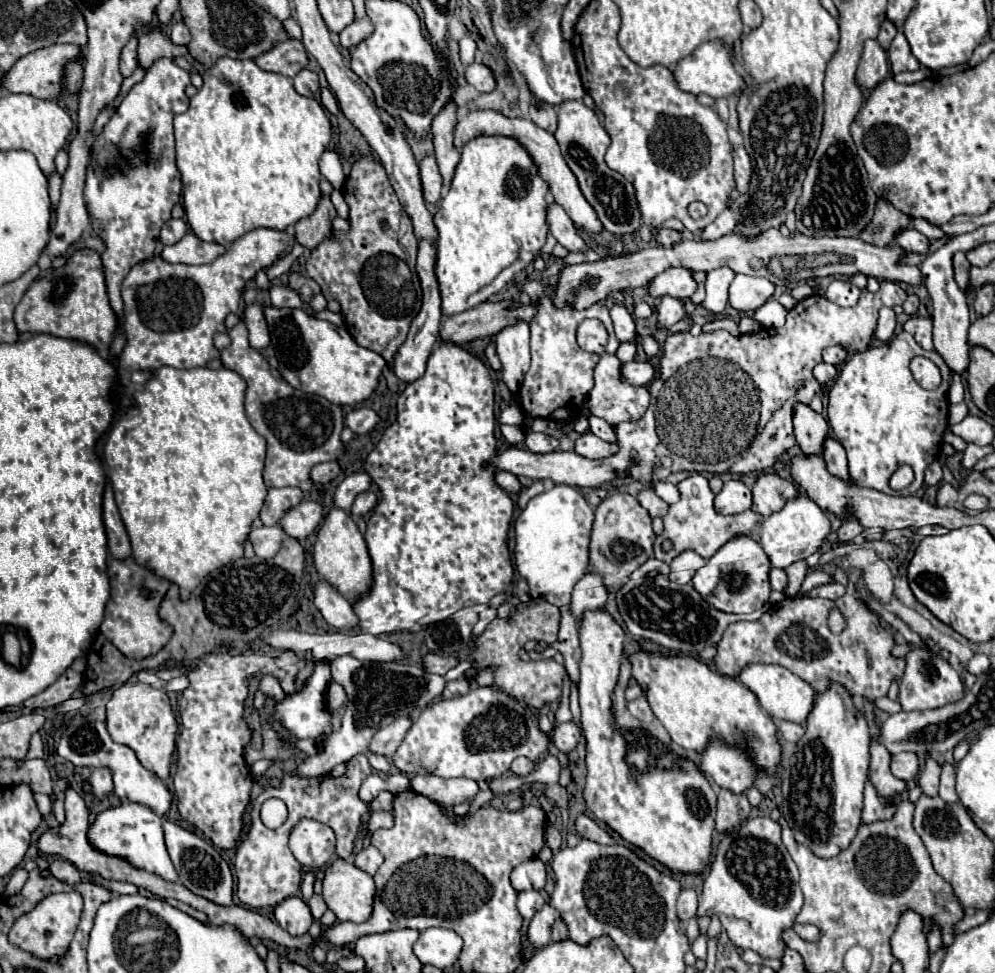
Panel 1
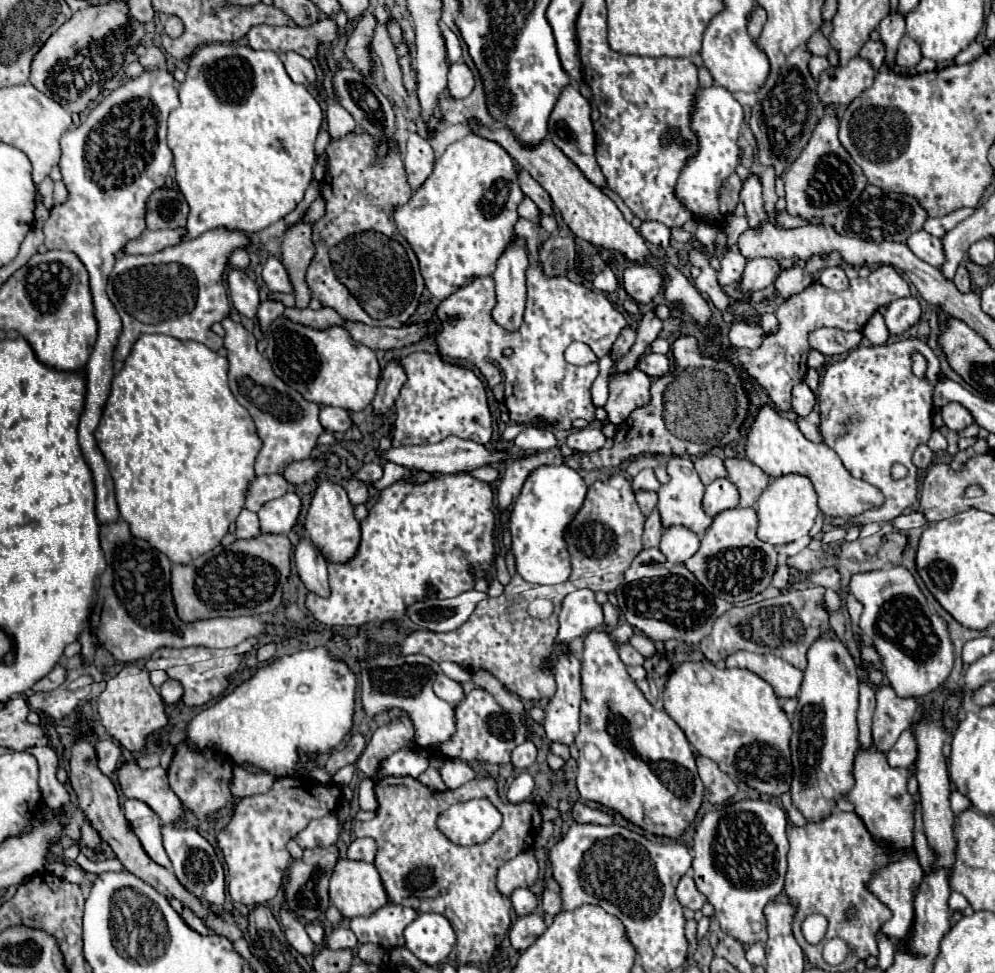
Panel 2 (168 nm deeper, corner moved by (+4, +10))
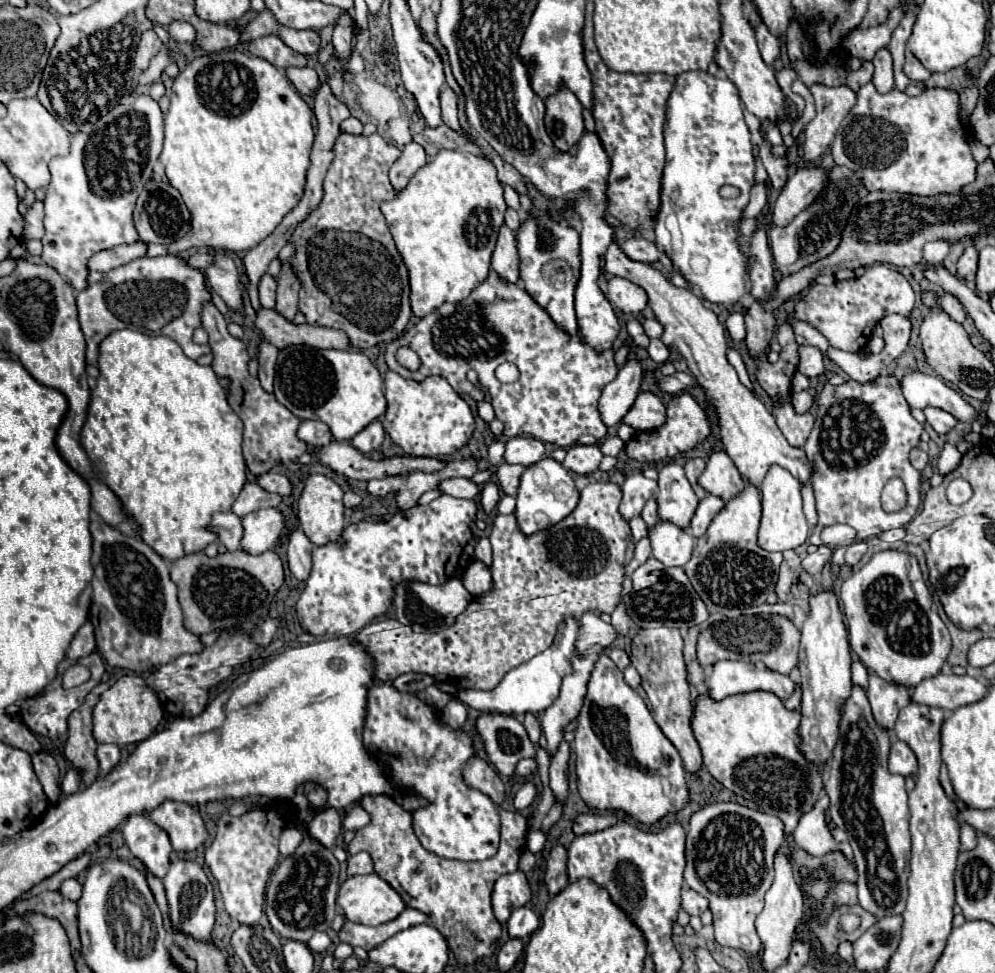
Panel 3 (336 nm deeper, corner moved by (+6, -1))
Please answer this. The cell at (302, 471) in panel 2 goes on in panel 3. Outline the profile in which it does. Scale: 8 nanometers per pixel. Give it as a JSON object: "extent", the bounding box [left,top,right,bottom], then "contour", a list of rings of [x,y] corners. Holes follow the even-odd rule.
{"extent":[257,471,293,495],"contour":[[[271,471],[271,473],[265,473],[257,479],[257,483],[265,489],[265,491],[271,491],[271,493],[279,493],[279,495],[291,495],[293,491],[293,481],[289,479],[287,473],[281,473],[281,471]]]}

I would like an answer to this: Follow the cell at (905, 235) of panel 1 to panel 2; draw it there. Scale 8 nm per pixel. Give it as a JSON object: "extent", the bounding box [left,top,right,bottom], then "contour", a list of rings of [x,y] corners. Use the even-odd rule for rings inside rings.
{"extent":[907,230,945,268],"contour":[[[925,230],[915,232],[913,236],[909,236],[907,246],[913,250],[913,254],[921,260],[925,260],[927,264],[941,268],[945,264],[945,254],[943,254],[943,244],[939,238],[927,234]]]}

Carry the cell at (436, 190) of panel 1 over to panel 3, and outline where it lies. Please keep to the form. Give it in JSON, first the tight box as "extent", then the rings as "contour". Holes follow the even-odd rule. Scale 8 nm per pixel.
{"extent":[389,141,427,191],"contour":[[[415,141],[407,143],[401,157],[389,169],[389,179],[391,179],[391,185],[395,187],[395,191],[403,191],[403,187],[407,187],[409,179],[421,167],[425,167],[425,163],[427,163],[425,161],[425,149]]]}

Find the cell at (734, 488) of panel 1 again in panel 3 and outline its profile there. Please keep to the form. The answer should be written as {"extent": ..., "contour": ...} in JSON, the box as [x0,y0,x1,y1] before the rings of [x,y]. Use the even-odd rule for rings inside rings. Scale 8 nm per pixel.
{"extent":[691,495,725,537],"contour":[[[707,495],[703,501],[699,501],[699,507],[693,515],[691,521],[691,535],[693,537],[703,537],[707,533],[707,527],[711,523],[711,519],[725,507],[723,499],[719,499],[717,495]]]}

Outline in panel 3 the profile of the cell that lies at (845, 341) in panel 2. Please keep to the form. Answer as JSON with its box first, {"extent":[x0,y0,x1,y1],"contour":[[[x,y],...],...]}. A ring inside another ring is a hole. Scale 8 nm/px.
{"extent":[787,315,829,355],"contour":[[[791,315],[787,317],[787,321],[791,321],[793,329],[795,329],[795,339],[799,345],[813,345],[813,347],[819,347],[819,351],[823,355],[827,355],[827,349],[829,349],[829,341],[815,329],[811,327],[809,323],[803,323],[803,321],[795,321]]]}

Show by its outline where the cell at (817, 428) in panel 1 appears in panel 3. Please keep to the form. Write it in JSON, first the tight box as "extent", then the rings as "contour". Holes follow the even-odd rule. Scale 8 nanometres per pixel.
{"extent":[791,391,813,413],"contour":[[[799,391],[791,395],[791,405],[795,407],[795,413],[807,413],[813,405],[813,397],[807,391]]]}

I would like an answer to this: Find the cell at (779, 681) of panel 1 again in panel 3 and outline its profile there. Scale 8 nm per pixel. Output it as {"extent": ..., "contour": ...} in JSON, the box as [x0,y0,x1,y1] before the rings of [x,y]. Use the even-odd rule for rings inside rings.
{"extent":[705,661,795,701],"contour":[[[717,661],[705,687],[713,699],[725,699],[733,693],[747,691],[771,691],[781,701],[787,701],[795,691],[795,683],[789,675],[781,675],[771,669],[757,669],[753,663],[745,661]]]}

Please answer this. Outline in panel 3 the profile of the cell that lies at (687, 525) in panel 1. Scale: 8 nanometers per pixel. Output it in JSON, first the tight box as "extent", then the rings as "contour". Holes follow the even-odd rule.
{"extent":[655,463,699,529],"contour":[[[669,463],[659,471],[659,491],[655,499],[659,507],[659,517],[663,521],[689,529],[699,499],[687,477],[683,475],[681,465]]]}

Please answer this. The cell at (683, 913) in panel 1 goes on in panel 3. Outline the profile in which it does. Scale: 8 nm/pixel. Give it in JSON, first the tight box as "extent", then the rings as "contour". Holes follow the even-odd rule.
{"extent":[681,885,709,915],"contour":[[[683,885],[683,889],[681,889],[681,907],[689,915],[701,915],[709,907],[709,901],[705,897],[701,897],[699,893],[695,893],[691,887]]]}

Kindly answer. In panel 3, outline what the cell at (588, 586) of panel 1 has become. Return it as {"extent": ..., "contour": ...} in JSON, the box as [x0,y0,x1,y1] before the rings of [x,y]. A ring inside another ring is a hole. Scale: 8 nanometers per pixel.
{"extent":[459,617,581,715],"contour":[[[567,617],[559,623],[557,635],[553,645],[533,657],[531,661],[511,669],[499,683],[499,687],[491,691],[477,691],[477,689],[461,689],[459,699],[477,709],[477,711],[497,711],[505,715],[523,715],[523,713],[541,713],[545,711],[557,697],[559,697],[559,683],[565,675],[571,673],[571,655],[575,651],[575,643],[581,631],[581,621],[577,617]]]}

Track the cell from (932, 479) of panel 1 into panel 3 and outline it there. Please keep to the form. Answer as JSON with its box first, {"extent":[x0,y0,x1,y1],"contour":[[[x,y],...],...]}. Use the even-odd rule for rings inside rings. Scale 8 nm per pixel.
{"extent":[909,447,929,471],"contour":[[[919,447],[911,451],[911,457],[909,457],[909,459],[911,459],[911,465],[913,465],[917,471],[923,471],[923,469],[925,469],[925,465],[929,463],[927,453],[925,453],[923,449],[919,449]]]}

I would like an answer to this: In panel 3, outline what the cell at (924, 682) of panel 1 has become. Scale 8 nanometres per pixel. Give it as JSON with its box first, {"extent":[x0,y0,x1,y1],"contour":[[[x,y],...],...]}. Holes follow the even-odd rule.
{"extent":[839,551,951,687],"contour":[[[881,551],[871,557],[859,571],[853,571],[849,579],[843,581],[839,593],[847,625],[849,625],[849,643],[857,657],[877,673],[881,679],[889,683],[903,683],[903,687],[915,687],[923,679],[931,679],[931,675],[939,675],[951,651],[951,639],[945,623],[939,615],[931,615],[931,595],[923,581],[921,569],[913,555],[901,551]]]}

